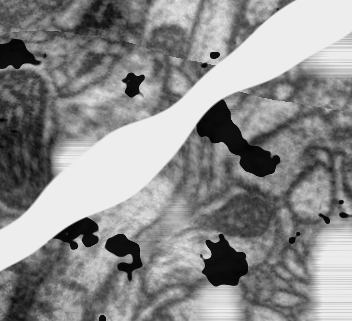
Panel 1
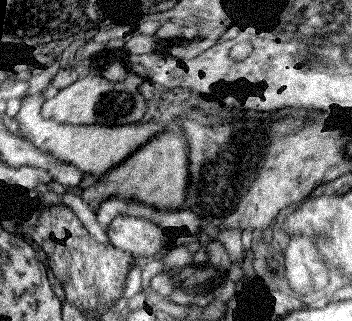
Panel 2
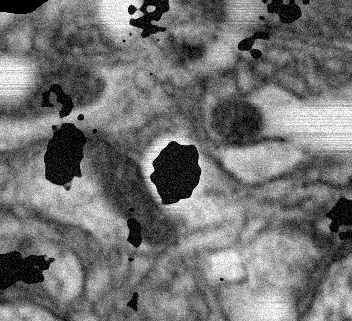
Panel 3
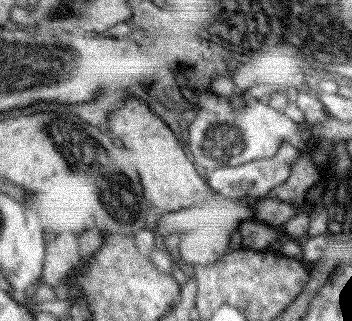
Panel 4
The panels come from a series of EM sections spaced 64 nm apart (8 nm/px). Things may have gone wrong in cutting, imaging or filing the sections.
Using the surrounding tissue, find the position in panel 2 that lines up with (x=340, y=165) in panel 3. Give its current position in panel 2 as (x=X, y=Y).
(x=17, y=150)

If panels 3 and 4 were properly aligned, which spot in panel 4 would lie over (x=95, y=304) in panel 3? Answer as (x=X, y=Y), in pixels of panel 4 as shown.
(x=55, y=287)

